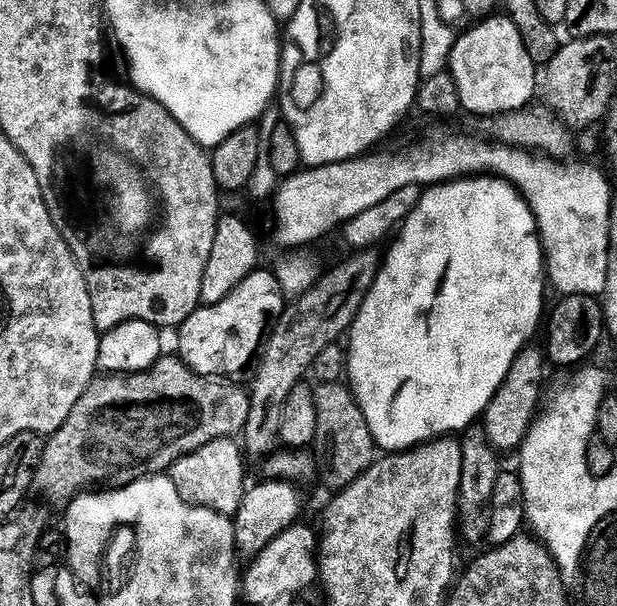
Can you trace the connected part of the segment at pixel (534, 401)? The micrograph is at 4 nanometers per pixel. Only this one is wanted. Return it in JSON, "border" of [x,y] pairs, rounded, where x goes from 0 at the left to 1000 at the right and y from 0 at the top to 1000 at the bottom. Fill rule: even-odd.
{"border":[[[859,571],[840,584],[815,637],[786,672],[783,705],[789,723],[799,731],[799,738],[806,741],[807,748],[836,748],[843,741],[878,672],[880,653],[877,660],[877,650],[883,627],[883,597],[878,584],[867,576],[869,573]]]}

